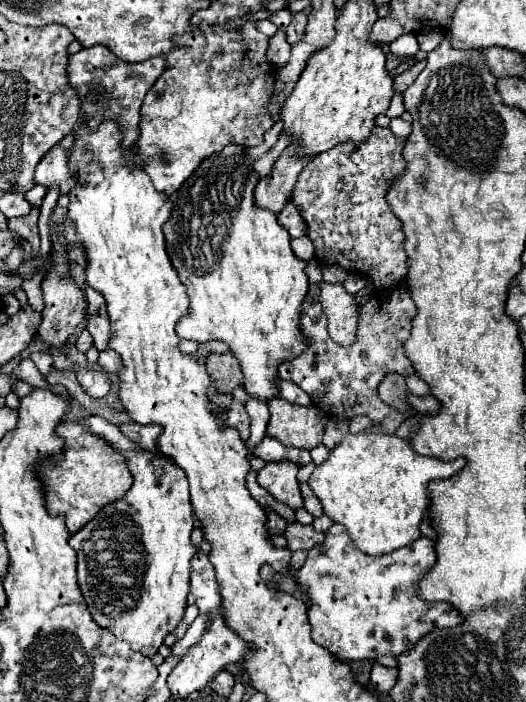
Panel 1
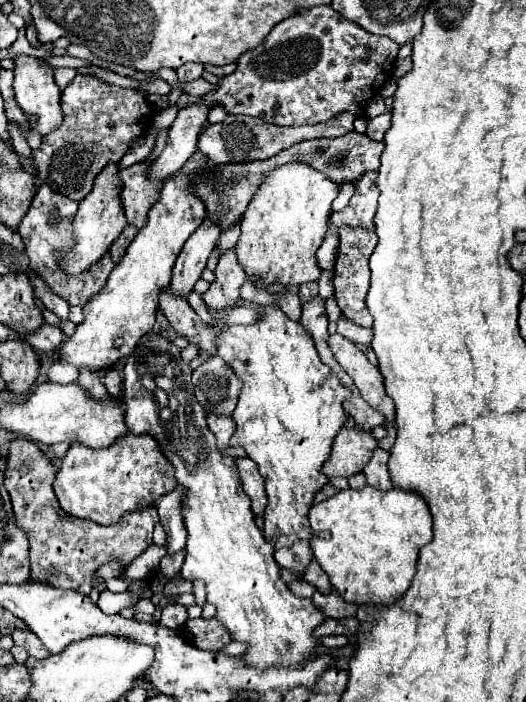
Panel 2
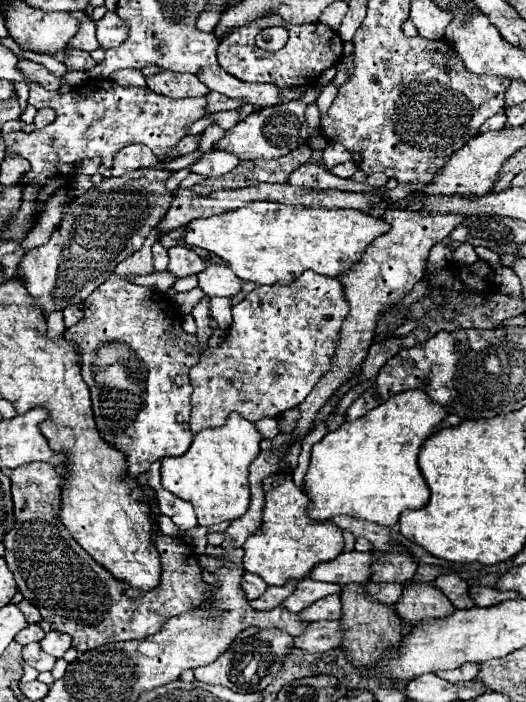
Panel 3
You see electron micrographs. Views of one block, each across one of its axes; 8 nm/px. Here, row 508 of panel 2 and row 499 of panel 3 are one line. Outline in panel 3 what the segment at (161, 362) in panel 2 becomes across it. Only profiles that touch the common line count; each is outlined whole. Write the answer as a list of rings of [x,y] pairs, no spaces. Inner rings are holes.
[[[230,414],[224,426],[198,432],[186,454],[162,460],[162,486],[178,498],[194,504],[200,526],[236,520],[244,516],[250,506],[248,468],[260,454],[260,442],[262,434],[254,422]]]

